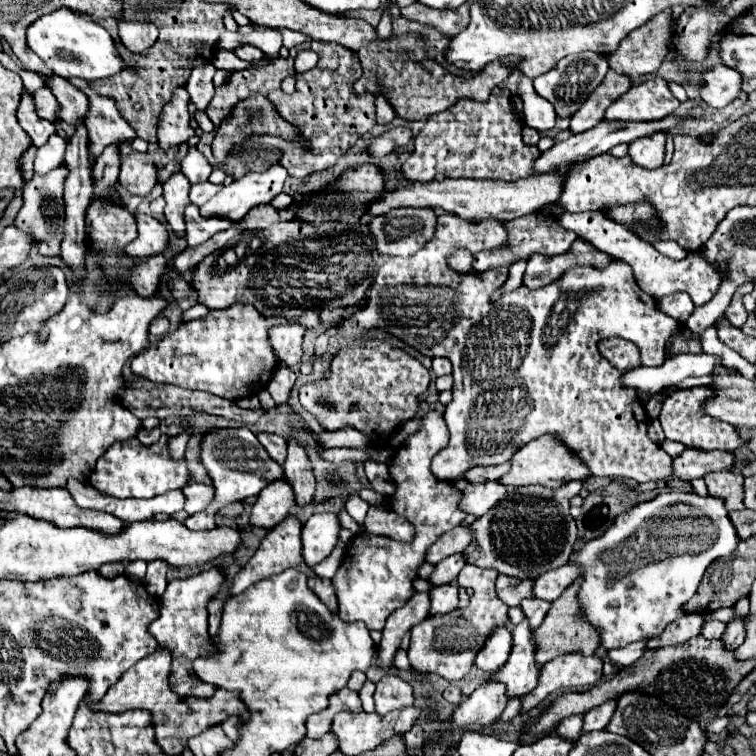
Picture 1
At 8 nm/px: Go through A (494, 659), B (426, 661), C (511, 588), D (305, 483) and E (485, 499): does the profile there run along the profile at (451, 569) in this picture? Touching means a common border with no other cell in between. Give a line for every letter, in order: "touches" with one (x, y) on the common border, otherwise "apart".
A: apart
B: touches (459, 572)
C: apart
D: apart
E: apart

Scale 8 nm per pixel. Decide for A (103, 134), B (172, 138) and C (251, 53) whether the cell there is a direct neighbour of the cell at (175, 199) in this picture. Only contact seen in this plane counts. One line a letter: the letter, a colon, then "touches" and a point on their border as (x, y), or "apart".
A: apart
B: apart
C: apart

